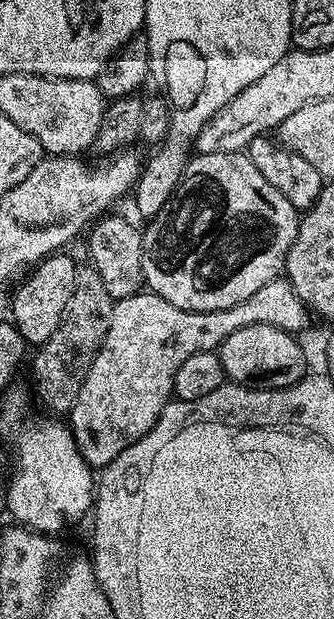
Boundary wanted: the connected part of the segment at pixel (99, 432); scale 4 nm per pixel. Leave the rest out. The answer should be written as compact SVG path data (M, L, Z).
M285 276L273 278L264 284L264 288L248 296L248 300L240 300L240 304L232 304L232 308L220 308L216 312L192 312L176 308L176 304L168 304L168 300L159 294L149 292L117 299L112 308L112 320L108 323L104 344L100 344L100 352L96 352L96 360L92 360L88 376L84 376L84 388L80 388L80 396L76 396L76 404L72 404L68 415L68 425L74 433L80 456L92 468L105 468L120 452L144 437L174 398L176 372L180 372L180 364L184 364L188 356L196 356L196 352L205 350L217 351L222 342L228 340L232 332L236 332L236 328L248 328L248 324L268 324L298 336L310 321L310 311L300 296L296 296L292 284Z

